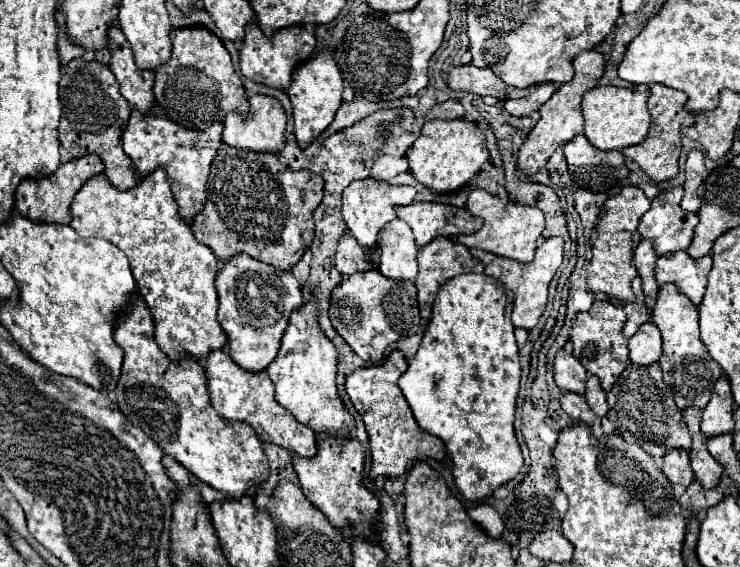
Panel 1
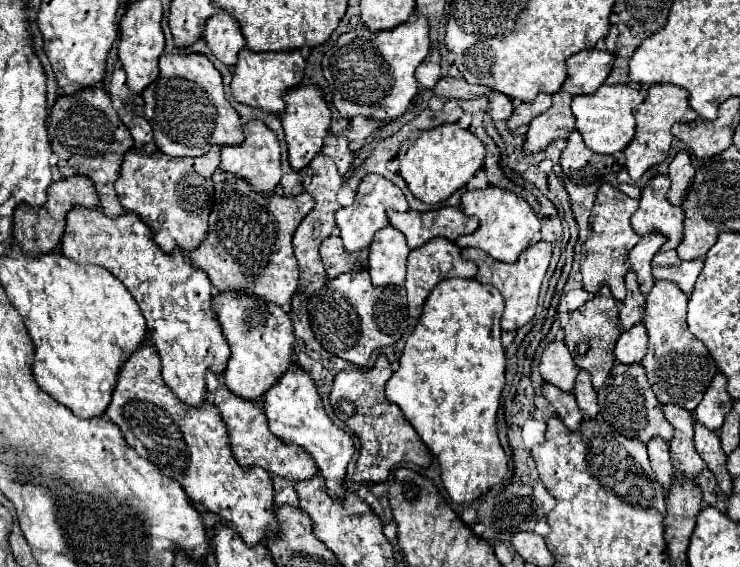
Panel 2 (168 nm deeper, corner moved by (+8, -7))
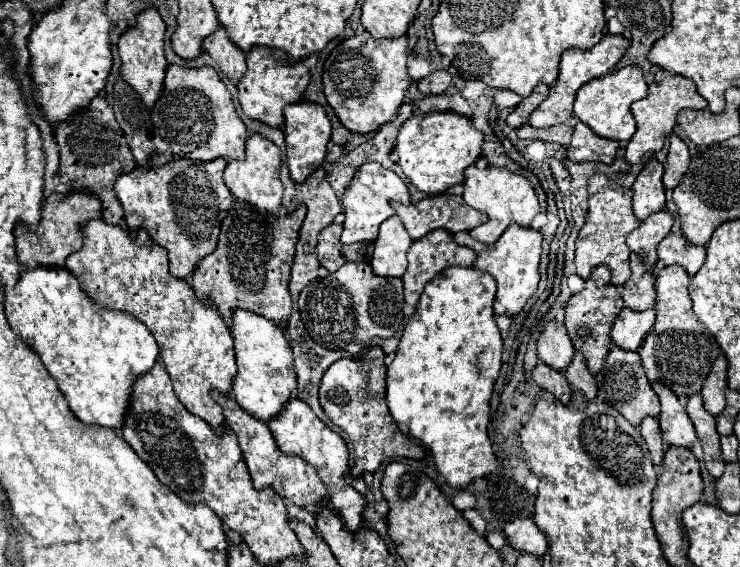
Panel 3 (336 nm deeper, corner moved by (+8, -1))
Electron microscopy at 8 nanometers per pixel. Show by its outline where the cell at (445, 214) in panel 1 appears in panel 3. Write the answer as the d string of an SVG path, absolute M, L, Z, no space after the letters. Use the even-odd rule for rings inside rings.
M444 193L444 195L434 195L434 197L426 197L418 203L410 203L410 205L400 205L400 203L392 203L392 207L396 209L396 215L402 219L406 231L410 233L412 239L420 239L426 233L434 231L434 229L446 229L450 233L458 233L458 231L472 231L474 227L482 225L488 217L482 211L472 209L470 205L464 203L464 199L460 195L454 193Z

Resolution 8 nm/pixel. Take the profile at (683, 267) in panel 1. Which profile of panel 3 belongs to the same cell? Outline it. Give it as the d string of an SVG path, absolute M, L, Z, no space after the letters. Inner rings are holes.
M668 233L658 245L658 257L664 265L682 265L692 277L706 259L706 247L692 245L682 233Z

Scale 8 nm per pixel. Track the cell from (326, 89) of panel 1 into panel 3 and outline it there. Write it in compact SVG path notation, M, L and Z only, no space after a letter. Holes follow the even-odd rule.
M292 103L284 109L284 135L286 135L286 163L290 177L296 183L304 183L324 161L326 145L330 141L330 121L324 107L316 103Z

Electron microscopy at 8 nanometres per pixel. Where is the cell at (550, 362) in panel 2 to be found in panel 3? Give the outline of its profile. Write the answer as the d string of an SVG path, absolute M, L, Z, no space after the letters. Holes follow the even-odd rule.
M558 321L546 323L544 331L540 333L540 337L536 341L536 349L538 349L538 357L546 365L550 365L552 369L558 369L558 371L564 371L566 365L574 357L574 347L570 343L566 327L564 327L564 323L558 323Z

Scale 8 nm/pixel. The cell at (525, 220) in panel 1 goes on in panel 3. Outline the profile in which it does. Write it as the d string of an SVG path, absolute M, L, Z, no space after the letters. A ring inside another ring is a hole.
M470 165L464 173L466 181L464 181L464 201L478 209L478 211L484 211L488 215L488 221L476 229L470 231L472 239L476 241L482 241L482 243L496 243L498 237L506 231L506 227L514 221L522 227L530 227L534 215L540 211L538 207L538 197L534 193L534 187L532 183L520 175L520 173L512 173L508 169L500 169L500 167L484 167L484 169L478 169L476 165Z

